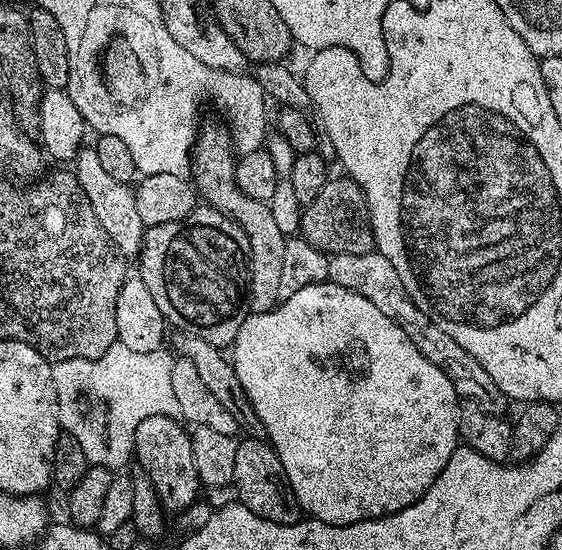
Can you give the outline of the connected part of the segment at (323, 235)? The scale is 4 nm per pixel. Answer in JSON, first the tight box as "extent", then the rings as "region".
{"extent":[299,176,376,255],"region":[[[347,176],[329,177],[328,182],[303,207],[299,233],[314,248],[326,255],[334,254],[371,254],[376,241],[372,235],[372,225],[368,215],[368,201],[362,188],[352,178]]]}

